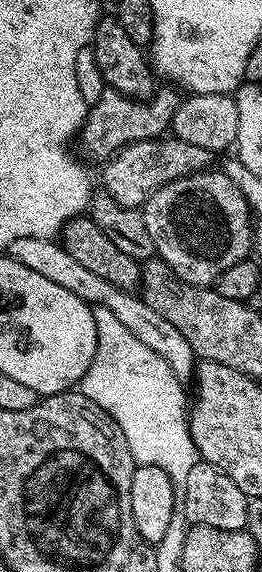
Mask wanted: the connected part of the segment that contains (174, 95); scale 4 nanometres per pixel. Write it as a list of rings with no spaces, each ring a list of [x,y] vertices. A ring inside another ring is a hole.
[[[162,86],[155,90],[153,97],[145,101],[129,99],[118,91],[103,91],[100,99],[88,107],[82,129],[76,136],[76,143],[82,146],[83,153],[90,159],[105,161],[130,143],[163,138],[172,128],[172,117],[176,117],[176,109],[180,109],[183,96],[177,86]]]

